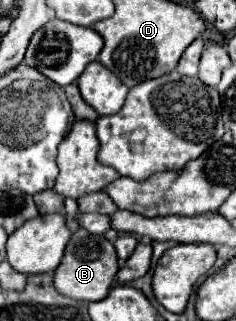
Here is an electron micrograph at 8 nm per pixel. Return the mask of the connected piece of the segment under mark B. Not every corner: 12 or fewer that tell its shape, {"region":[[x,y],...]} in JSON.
{"region":[[73,232],[55,270],[55,288],[103,300],[117,264],[115,246]]}

